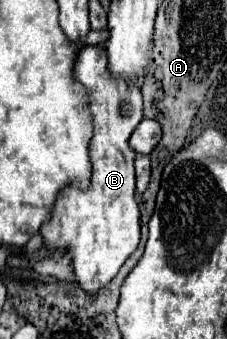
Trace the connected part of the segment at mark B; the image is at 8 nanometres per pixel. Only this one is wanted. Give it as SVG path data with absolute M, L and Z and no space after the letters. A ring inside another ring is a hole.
M85 46L79 52L77 64L75 64L75 78L87 88L91 104L89 110L93 114L93 140L91 140L91 164L93 174L89 180L89 186L81 190L81 184L69 184L65 186L55 200L55 206L51 210L49 220L41 226L41 234L45 240L45 246L51 250L63 248L71 252L73 258L73 272L77 276L77 282L87 290L89 294L95 294L101 286L109 284L113 276L119 272L123 262L135 252L139 244L139 206L135 202L135 152L129 148L129 136L137 128L137 124L143 118L143 102L141 102L141 90L135 82L113 78L107 68L107 50L103 46Z

